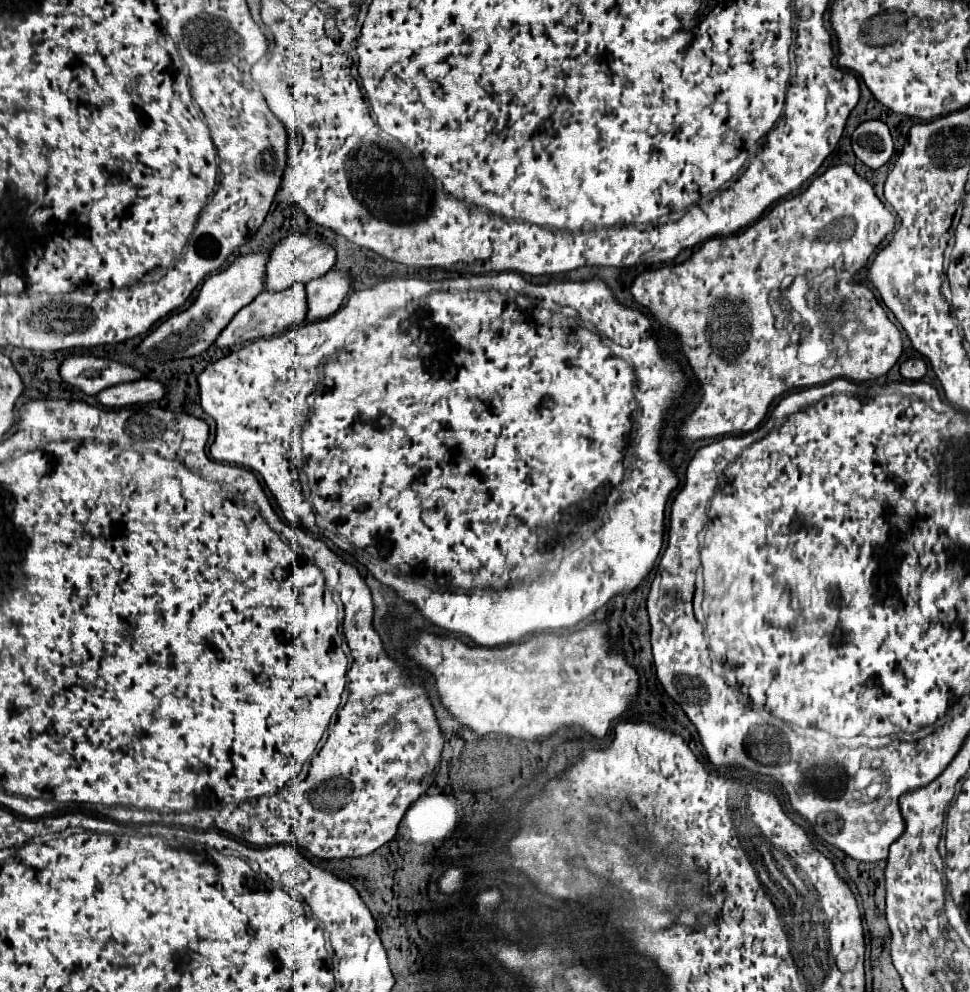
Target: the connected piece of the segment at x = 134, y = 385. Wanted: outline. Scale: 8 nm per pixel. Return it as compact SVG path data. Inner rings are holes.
M140 378L136 382L122 382L102 390L98 402L106 408L124 408L140 402L156 402L162 398L162 384L150 378Z

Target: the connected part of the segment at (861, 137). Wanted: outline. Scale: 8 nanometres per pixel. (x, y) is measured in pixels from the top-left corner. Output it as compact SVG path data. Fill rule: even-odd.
M866 120L852 134L854 154L872 170L884 166L894 154L894 142L882 120Z

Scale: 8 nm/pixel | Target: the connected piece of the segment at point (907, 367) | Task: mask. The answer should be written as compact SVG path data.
M910 358L900 364L900 374L906 380L920 380L926 374L926 362L920 358Z

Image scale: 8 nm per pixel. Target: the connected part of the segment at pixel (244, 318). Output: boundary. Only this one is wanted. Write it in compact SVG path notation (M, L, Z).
M296 282L294 286L290 286L290 290L282 290L278 294L270 294L270 292L260 292L248 306L244 306L232 320L230 324L218 334L218 338L214 340L212 348L234 348L234 346L242 346L250 340L256 338L270 338L276 334L286 332L292 326L300 326L306 320L306 296L304 296L304 284Z

